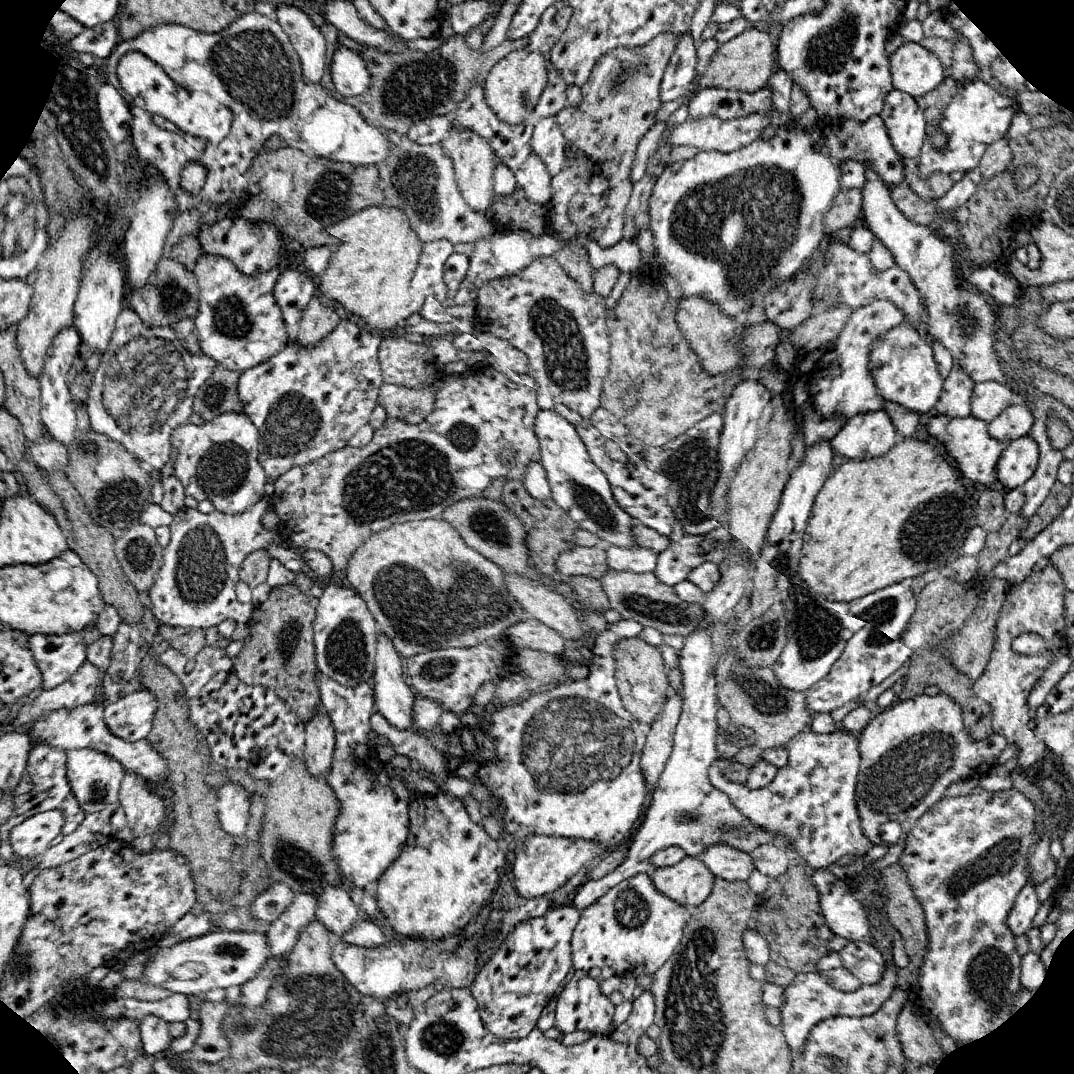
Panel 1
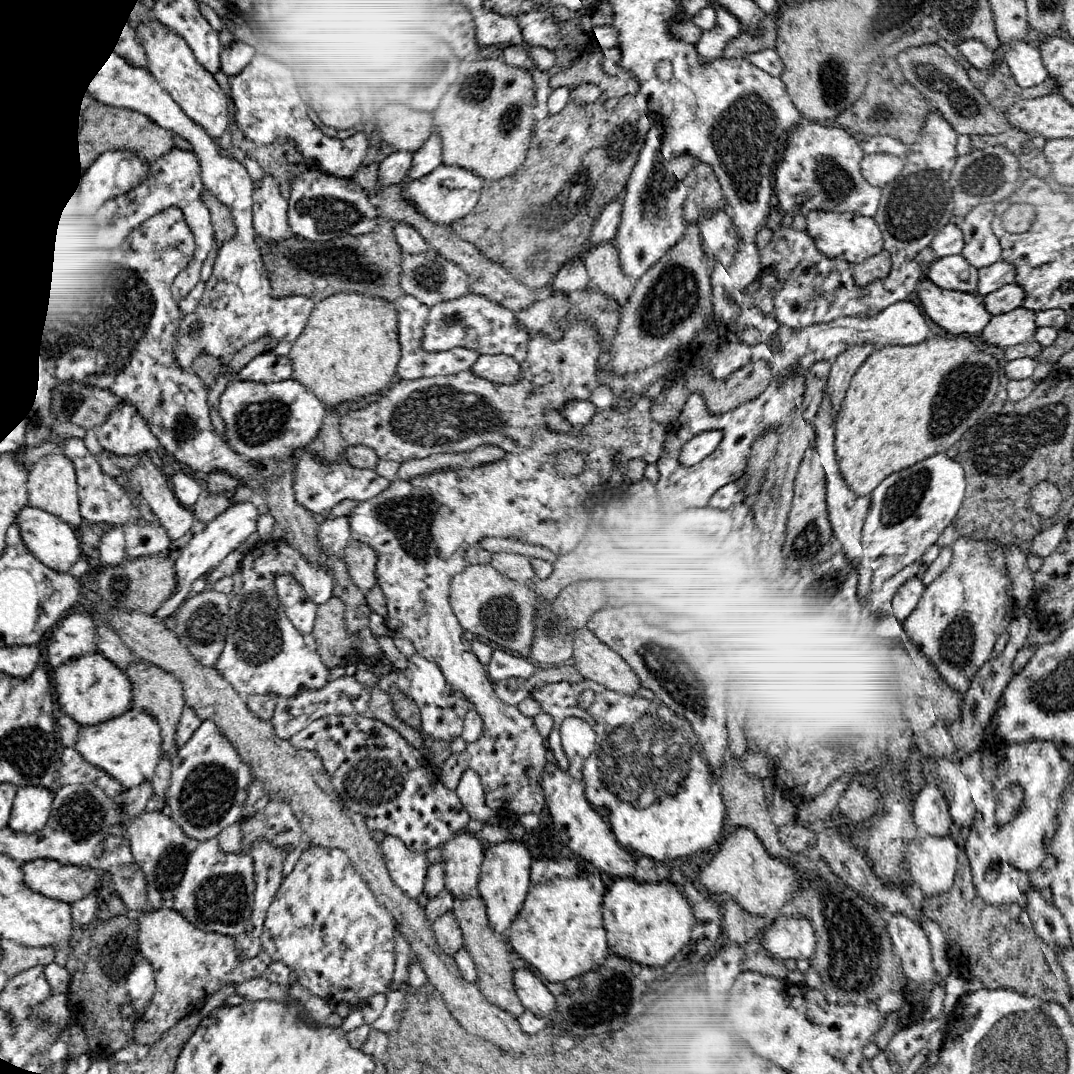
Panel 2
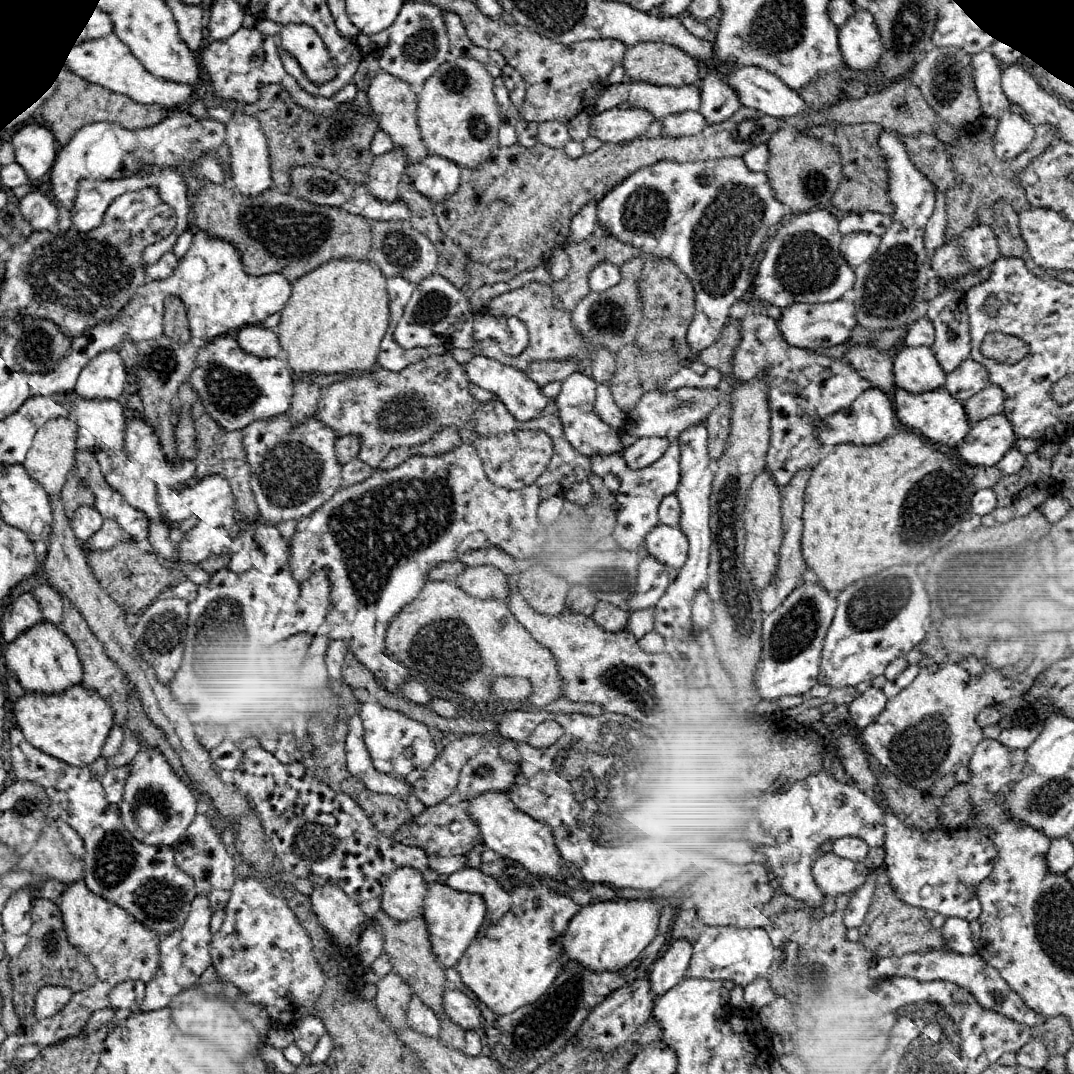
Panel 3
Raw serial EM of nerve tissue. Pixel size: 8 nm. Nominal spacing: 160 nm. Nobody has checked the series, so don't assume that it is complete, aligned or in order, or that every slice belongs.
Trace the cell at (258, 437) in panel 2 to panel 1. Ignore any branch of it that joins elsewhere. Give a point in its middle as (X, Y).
(240, 321)

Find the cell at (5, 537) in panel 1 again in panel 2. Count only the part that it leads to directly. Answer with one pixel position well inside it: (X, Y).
(93, 688)

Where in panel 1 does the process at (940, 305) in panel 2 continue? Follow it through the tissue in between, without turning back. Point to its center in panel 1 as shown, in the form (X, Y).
(968, 440)

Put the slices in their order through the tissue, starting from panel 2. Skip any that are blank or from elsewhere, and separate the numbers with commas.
2, 3, 1

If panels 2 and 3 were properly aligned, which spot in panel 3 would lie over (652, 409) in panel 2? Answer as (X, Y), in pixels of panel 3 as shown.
(602, 408)

